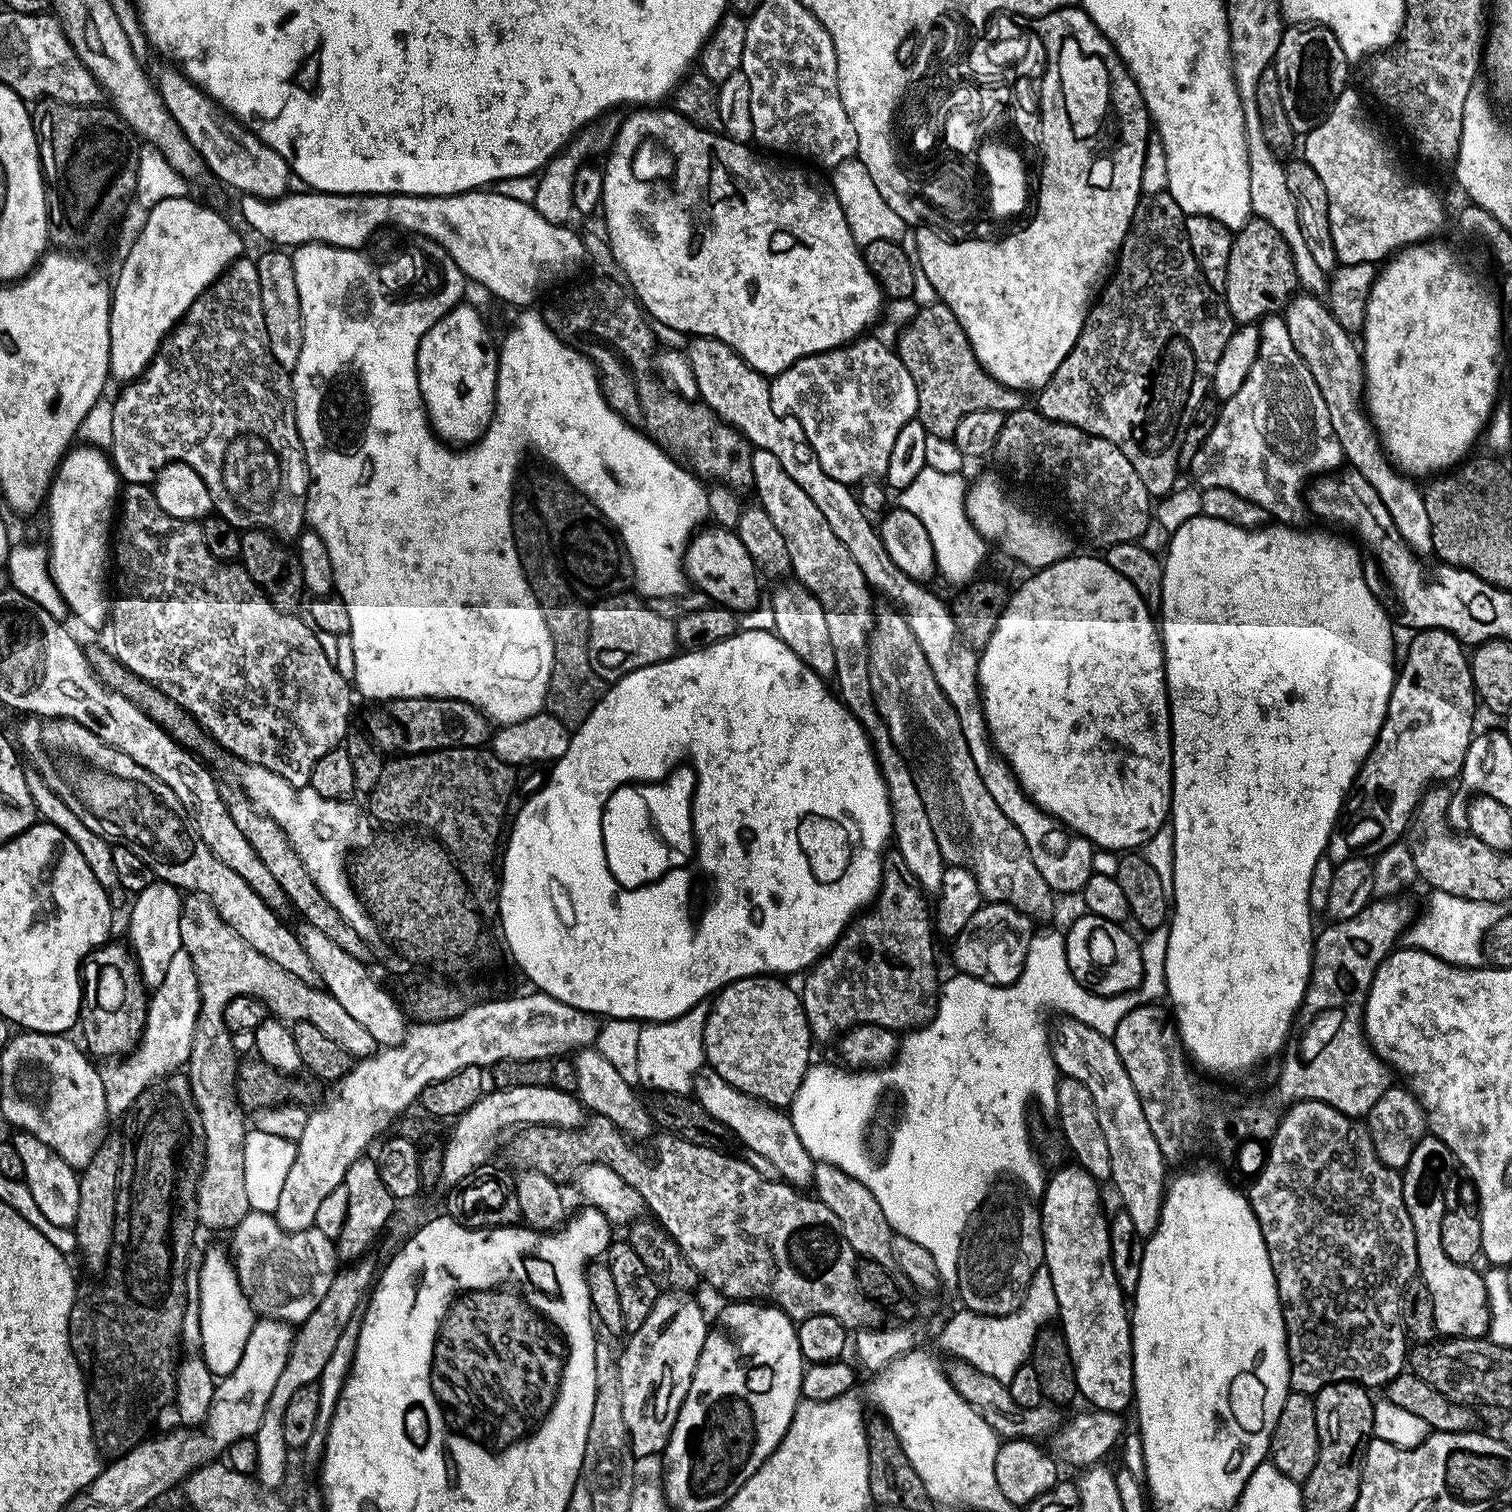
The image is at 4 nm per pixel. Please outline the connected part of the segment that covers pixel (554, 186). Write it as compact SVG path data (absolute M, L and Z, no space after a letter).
M613 110L599 116L593 120L591 124L584 125L571 140L565 144L564 148L554 159L545 164L539 173L536 181L536 193L534 194L534 202L532 207L538 210L538 214L542 214L542 218L546 218L546 222L554 222L555 224L567 225L568 219L574 216L572 206L572 191L574 190L574 174L578 174L578 170L583 164L595 161L595 156L603 157L611 152L612 145L616 142L616 135L620 133L620 122L622 116L619 111Z

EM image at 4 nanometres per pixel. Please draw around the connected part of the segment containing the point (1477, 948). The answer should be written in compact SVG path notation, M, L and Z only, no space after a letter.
M1433 891L1428 900L1424 916L1417 915L1402 933L1402 944L1406 948L1416 948L1429 952L1448 964L1458 968L1478 968L1485 963L1484 937L1499 922L1502 909L1491 900L1471 900L1458 898L1454 894Z

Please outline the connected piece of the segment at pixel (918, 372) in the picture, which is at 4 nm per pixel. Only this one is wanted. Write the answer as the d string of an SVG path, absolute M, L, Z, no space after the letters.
M931 302L921 307L911 322L900 332L894 351L910 370L914 386L918 390L916 416L929 436L951 438L958 430L958 422L966 414L983 408L1020 406L1025 403L1023 391L1007 388L998 382L978 362L972 343L966 338L966 330L954 318L950 309L942 303Z

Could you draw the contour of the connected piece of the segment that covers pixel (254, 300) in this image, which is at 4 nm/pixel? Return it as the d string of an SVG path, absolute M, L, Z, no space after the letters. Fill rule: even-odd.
M241 258L233 262L232 267L190 306L190 310L183 316L179 324L168 333L168 337L160 343L156 357L148 364L148 369L137 380L125 383L120 397L112 400L114 410L114 438L110 449L110 459L116 467L116 475L125 485L151 485L158 473L167 464L182 462L194 470L206 482L206 490L210 490L212 507L220 519L230 522L237 530L249 528L263 528L265 532L284 542L295 541L306 524L304 504L308 500L308 465L304 462L304 447L298 434L296 425L296 398L292 395L292 378L289 369L278 366L274 354L270 350L270 342L266 334L266 318L262 318L262 290L258 286L258 270L255 259Z

